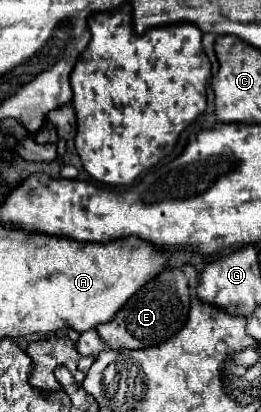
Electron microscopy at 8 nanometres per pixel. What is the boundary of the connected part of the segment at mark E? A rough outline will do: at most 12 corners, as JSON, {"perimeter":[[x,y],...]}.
{"perimeter":[[169,267],[97,327],[109,349],[145,349],[187,323],[197,271]]}

